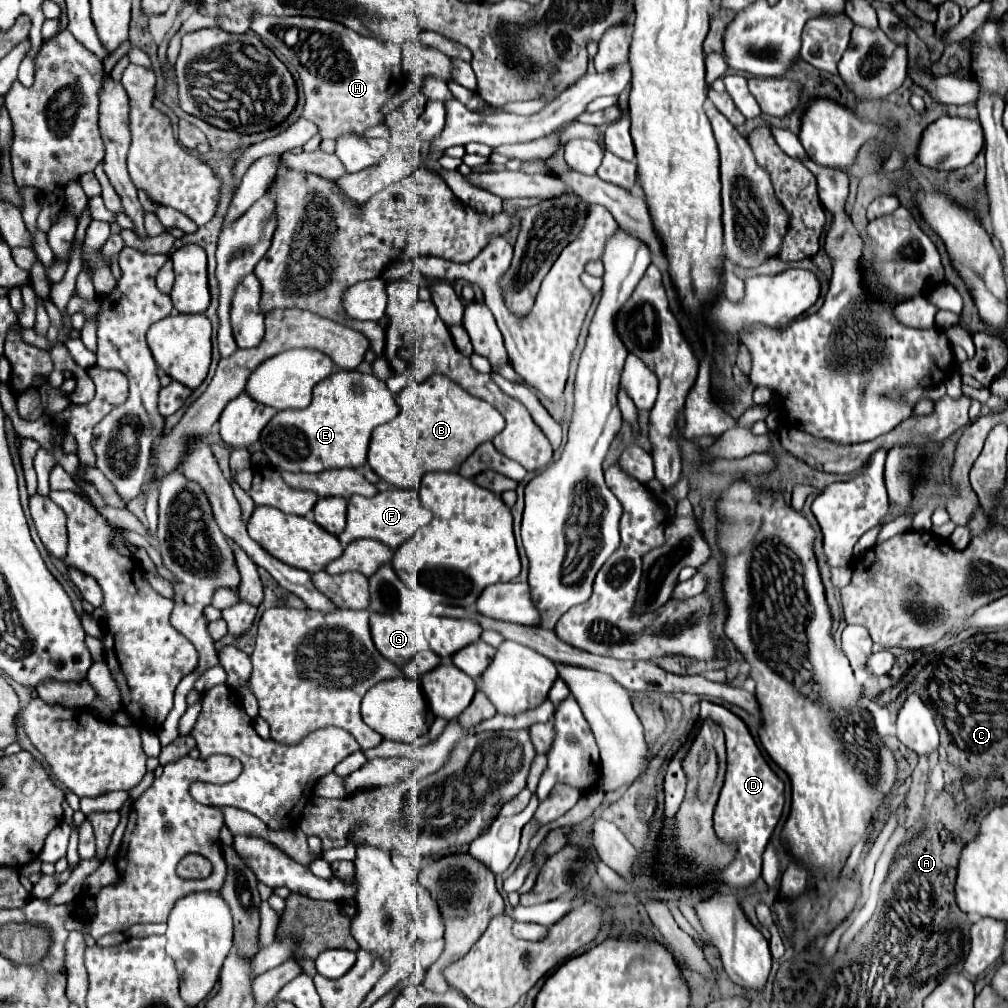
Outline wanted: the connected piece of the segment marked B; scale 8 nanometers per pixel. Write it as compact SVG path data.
M432 376L426 382L410 382L406 388L400 390L396 396L398 402L398 416L388 424L374 428L370 450L368 450L368 464L370 468L388 484L396 488L420 488L420 480L428 472L454 472L460 464L476 450L478 444L492 440L504 428L502 414L490 406L488 402L468 394L458 384L448 380L446 376Z

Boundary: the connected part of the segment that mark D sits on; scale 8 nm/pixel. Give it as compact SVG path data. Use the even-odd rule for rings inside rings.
M720 710L716 714L716 722L722 726L726 734L726 750L728 750L728 772L722 794L714 812L714 828L718 838L724 842L736 844L736 854L728 866L728 884L736 888L750 886L760 876L762 852L768 844L768 838L774 826L780 820L784 806L784 784L770 770L766 760L762 758L754 738L750 736L746 724L730 712Z

